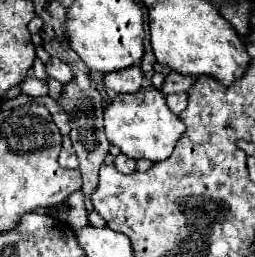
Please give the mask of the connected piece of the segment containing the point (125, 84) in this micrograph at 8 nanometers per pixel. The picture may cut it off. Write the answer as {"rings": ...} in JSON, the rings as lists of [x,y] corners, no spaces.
{"rings":[[[130,66],[128,70],[118,70],[118,72],[112,72],[112,74],[104,74],[106,90],[114,90],[118,94],[138,92],[140,84],[142,84],[140,66]]]}

